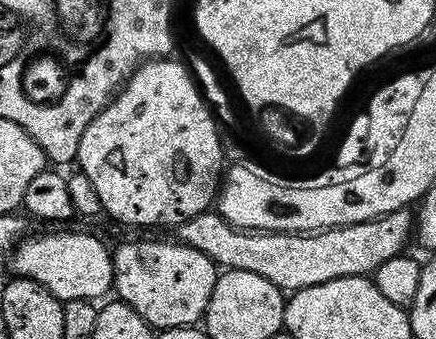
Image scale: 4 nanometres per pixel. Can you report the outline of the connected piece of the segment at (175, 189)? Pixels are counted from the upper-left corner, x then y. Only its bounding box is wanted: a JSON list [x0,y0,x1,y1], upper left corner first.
[75,58,223,228]

